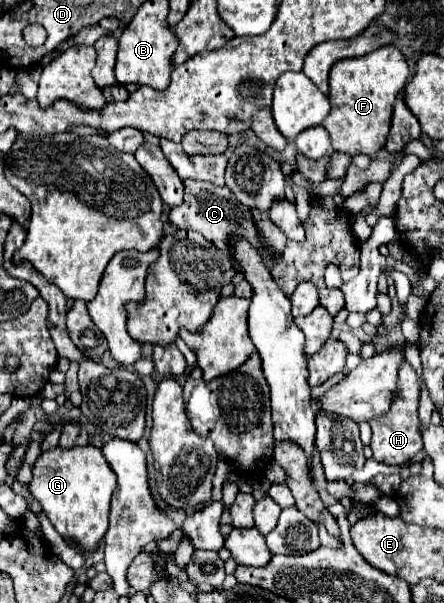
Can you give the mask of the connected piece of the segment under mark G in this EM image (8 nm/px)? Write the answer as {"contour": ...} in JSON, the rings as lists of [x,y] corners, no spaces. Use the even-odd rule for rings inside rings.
{"contour":[[[53,446],[45,450],[35,466],[29,482],[31,494],[43,506],[43,512],[63,538],[75,538],[83,550],[95,550],[109,526],[109,504],[115,490],[115,472],[109,470],[103,452],[93,446]]]}

